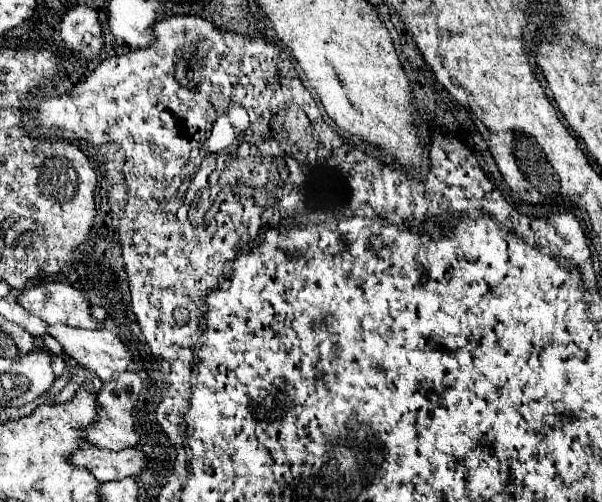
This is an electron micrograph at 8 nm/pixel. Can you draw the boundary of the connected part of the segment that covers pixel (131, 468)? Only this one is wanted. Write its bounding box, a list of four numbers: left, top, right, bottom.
[71,447,147,483]

